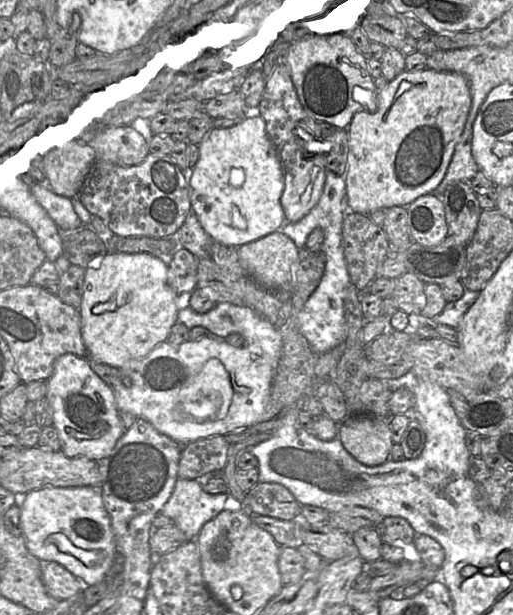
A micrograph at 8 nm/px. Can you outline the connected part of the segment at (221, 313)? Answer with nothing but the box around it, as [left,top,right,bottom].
[178,302,282,371]

